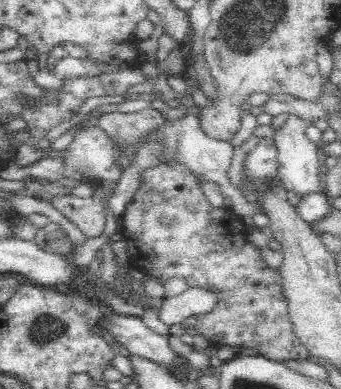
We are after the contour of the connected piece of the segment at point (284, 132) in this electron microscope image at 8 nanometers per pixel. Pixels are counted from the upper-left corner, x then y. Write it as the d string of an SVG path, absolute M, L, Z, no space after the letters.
M289 114L281 128L275 129L274 143L278 148L278 171L286 191L294 191L302 196L318 191L318 158L317 145L307 135L305 129L308 122L296 114Z

